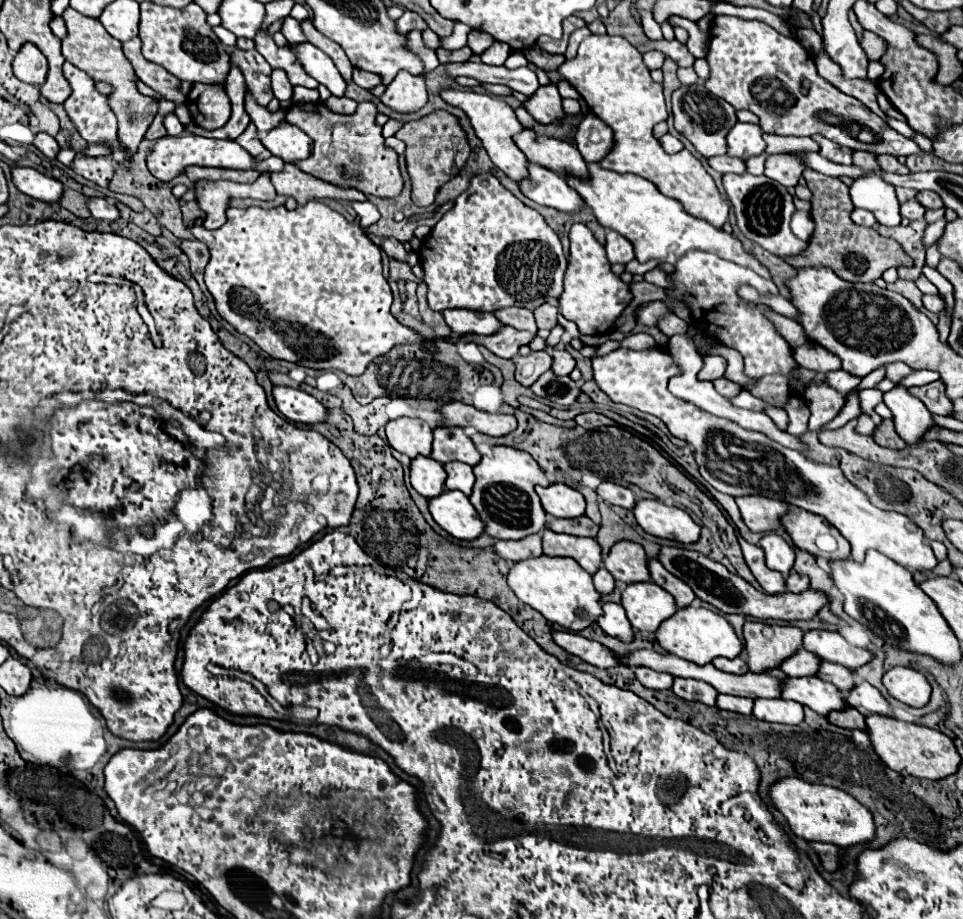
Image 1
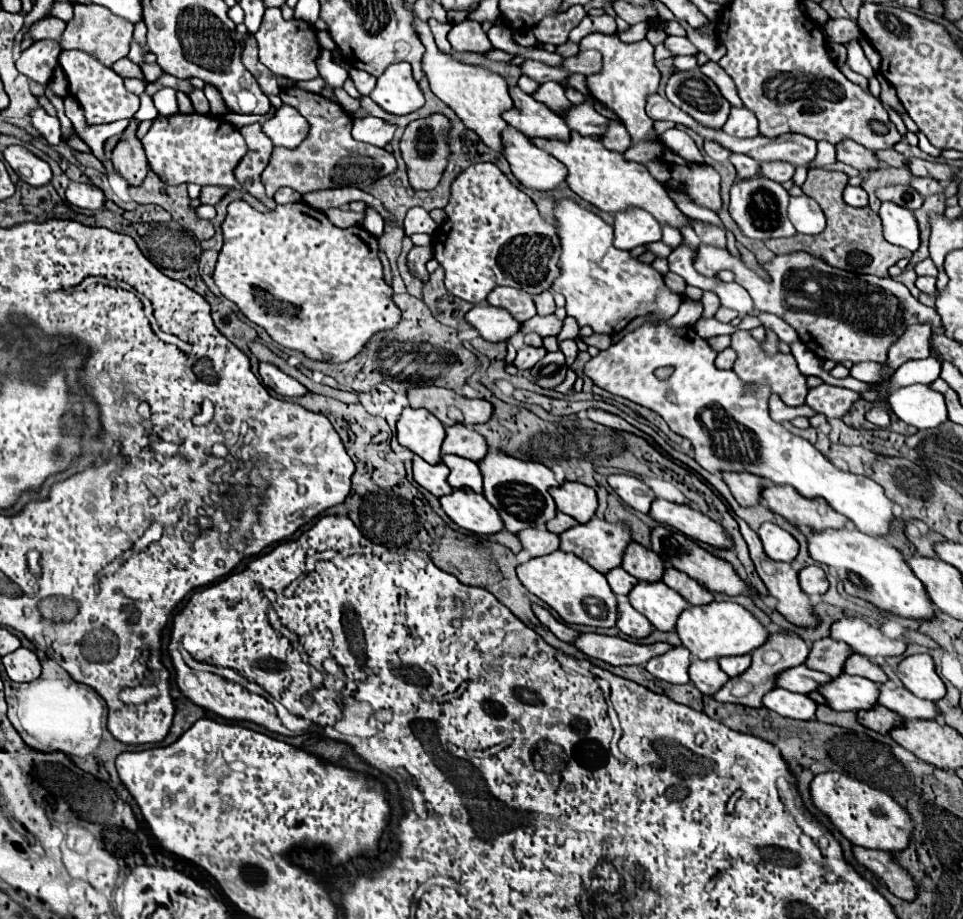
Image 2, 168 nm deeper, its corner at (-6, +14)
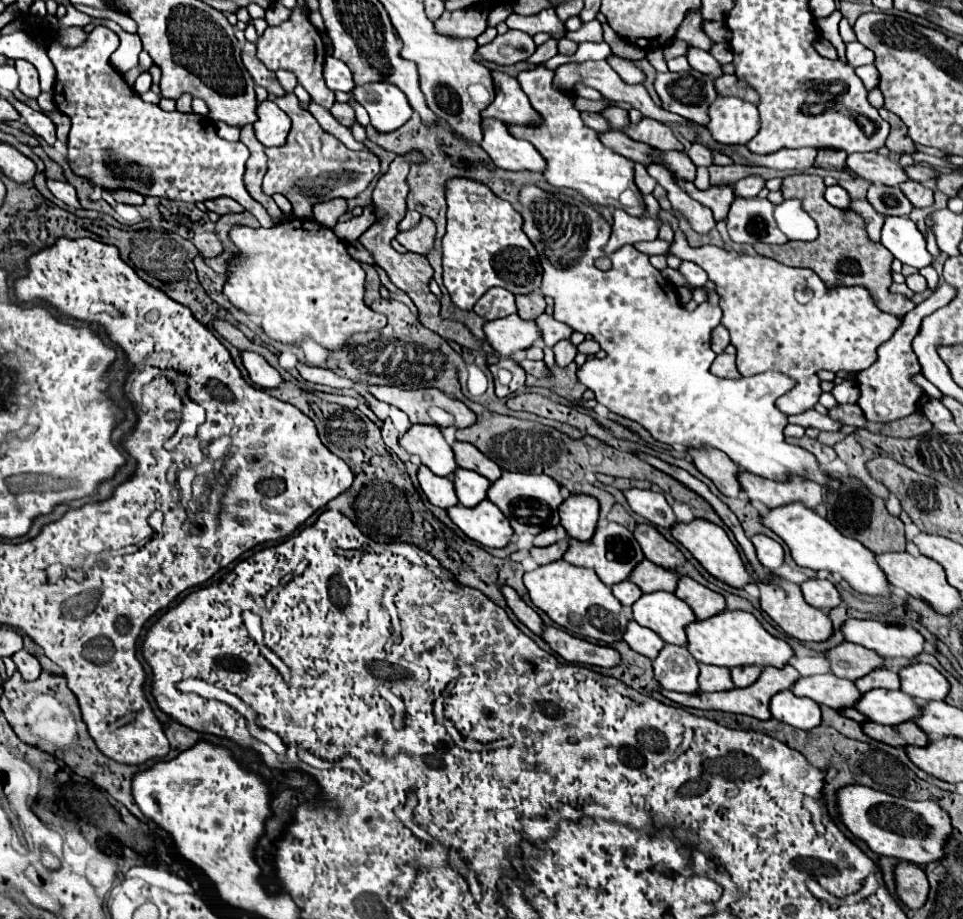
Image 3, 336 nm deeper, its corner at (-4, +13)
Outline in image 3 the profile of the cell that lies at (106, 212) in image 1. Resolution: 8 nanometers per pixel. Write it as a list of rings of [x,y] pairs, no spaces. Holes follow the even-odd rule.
[[[48,179],[48,181],[46,181],[46,187],[50,189],[50,193],[52,193],[56,199],[60,199],[62,203],[66,203],[68,207],[72,207],[72,209],[80,209],[80,203],[78,203],[76,191],[74,191],[74,187],[72,187],[70,183]]]

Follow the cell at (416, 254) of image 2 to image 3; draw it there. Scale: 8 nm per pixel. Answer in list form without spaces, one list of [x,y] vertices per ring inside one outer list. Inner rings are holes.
[[[410,153],[410,155],[398,155],[398,157],[390,163],[388,171],[378,179],[378,183],[376,183],[376,187],[374,187],[374,195],[372,195],[372,199],[374,199],[374,203],[376,203],[374,207],[376,207],[378,221],[376,221],[376,225],[372,225],[358,241],[372,253],[376,265],[380,265],[380,267],[388,273],[390,281],[392,281],[398,289],[402,289],[402,291],[412,299],[412,303],[418,307],[418,321],[420,321],[424,327],[428,327],[430,331],[438,333],[438,335],[444,337],[446,341],[456,341],[458,345],[464,345],[464,347],[476,349],[476,351],[484,351],[484,353],[490,355],[490,353],[494,353],[494,349],[490,347],[488,341],[480,341],[480,343],[478,343],[478,339],[468,331],[468,327],[466,327],[464,323],[452,321],[452,319],[442,319],[442,317],[440,317],[440,301],[432,295],[432,291],[430,291],[430,287],[428,287],[428,283],[430,283],[430,279],[432,279],[432,267],[430,267],[426,256],[409,251],[400,255],[400,253],[396,253],[396,251],[392,249],[392,245],[390,245],[390,241],[392,241],[392,239],[396,237],[396,233],[398,233],[396,225],[398,225],[407,211],[406,195],[408,195],[408,183],[406,183],[406,175],[408,175],[408,171],[410,171],[410,161],[420,161],[420,159],[422,159],[422,157],[420,157],[418,153]]]

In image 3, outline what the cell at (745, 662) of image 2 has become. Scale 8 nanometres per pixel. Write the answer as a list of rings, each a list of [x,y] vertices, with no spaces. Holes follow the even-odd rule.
[[[732,667],[730,673],[736,687],[748,687],[760,677],[762,669],[760,667]]]

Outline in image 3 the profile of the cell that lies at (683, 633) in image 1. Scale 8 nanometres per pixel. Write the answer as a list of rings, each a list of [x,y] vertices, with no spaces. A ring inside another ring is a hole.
[[[724,611],[704,621],[694,621],[686,627],[688,635],[688,651],[700,663],[718,665],[718,667],[744,667],[744,665],[758,665],[758,667],[784,667],[792,657],[792,647],[772,637],[754,615],[744,611]]]

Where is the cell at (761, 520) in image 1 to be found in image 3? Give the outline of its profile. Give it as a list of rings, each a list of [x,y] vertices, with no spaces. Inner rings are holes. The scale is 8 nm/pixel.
[[[688,447],[688,453],[692,455],[692,461],[696,469],[708,477],[716,489],[726,497],[738,497],[740,495],[740,483],[738,483],[738,467],[724,455],[722,451],[716,451],[714,447]]]

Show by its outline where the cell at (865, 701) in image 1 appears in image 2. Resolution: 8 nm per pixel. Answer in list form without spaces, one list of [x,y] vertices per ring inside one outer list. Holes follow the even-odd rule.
[[[890,682],[880,684],[878,704],[890,708],[892,712],[898,712],[906,720],[918,720],[918,718],[934,720],[938,716],[938,710],[936,710],[934,702],[922,700],[922,698],[910,694],[906,688],[894,686]]]

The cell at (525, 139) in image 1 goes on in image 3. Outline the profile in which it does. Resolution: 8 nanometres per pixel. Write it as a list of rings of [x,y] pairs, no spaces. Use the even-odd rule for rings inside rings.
[[[492,71],[492,81],[494,81],[496,97],[482,111],[482,117],[494,117],[510,125],[518,125],[518,123],[526,125],[526,123],[536,123],[540,119],[540,115],[532,109],[526,93],[520,89],[514,77],[500,71]]]

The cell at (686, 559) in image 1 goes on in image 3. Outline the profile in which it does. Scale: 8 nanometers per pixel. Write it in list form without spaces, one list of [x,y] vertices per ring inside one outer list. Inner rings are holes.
[[[640,523],[634,529],[634,537],[638,541],[638,545],[642,547],[642,553],[648,561],[666,567],[666,569],[674,569],[678,565],[682,565],[686,559],[682,557],[682,553],[676,549],[674,543],[670,543],[668,539],[664,539],[656,527],[648,525],[648,523]]]

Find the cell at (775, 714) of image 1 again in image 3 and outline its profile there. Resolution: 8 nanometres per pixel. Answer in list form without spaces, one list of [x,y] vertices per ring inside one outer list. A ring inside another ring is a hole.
[[[790,689],[780,691],[770,701],[772,717],[798,729],[814,729],[822,723],[820,707],[812,699],[796,697]]]

